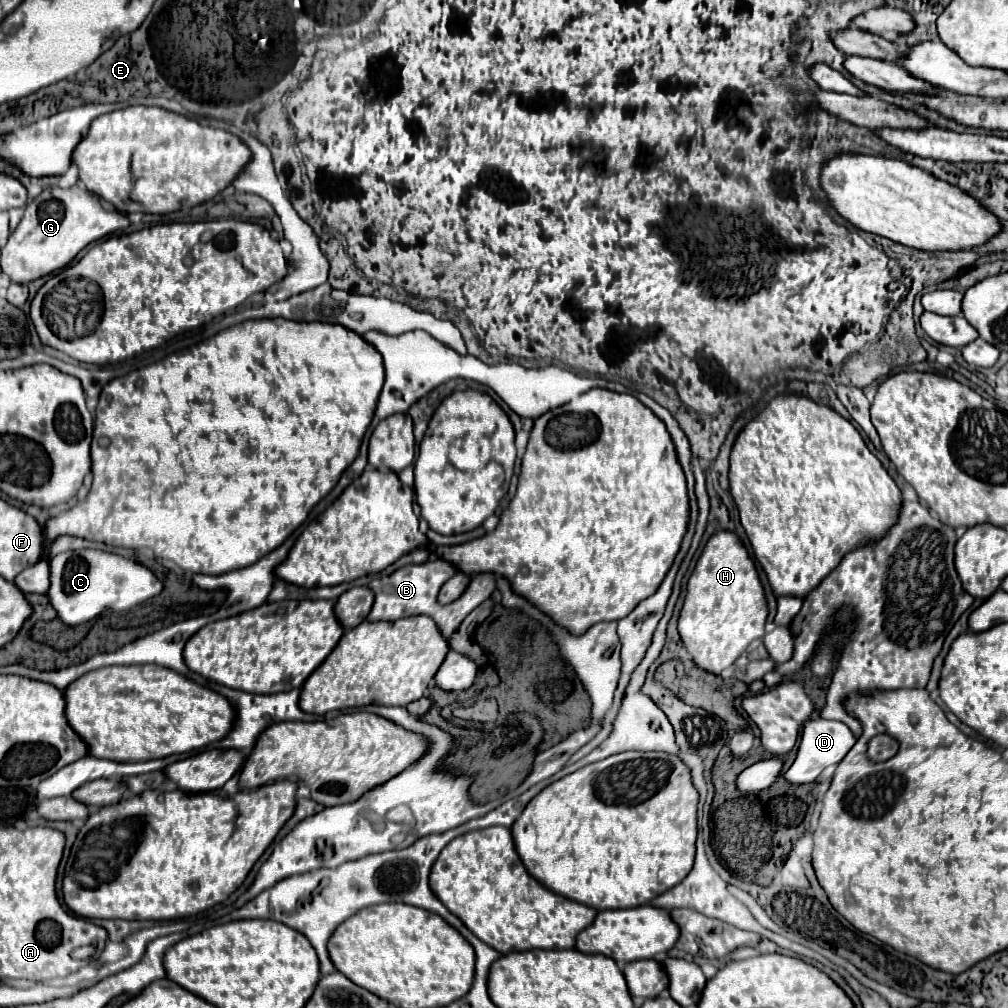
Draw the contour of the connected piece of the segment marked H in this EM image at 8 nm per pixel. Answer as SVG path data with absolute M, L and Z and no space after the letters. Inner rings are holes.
M730 530L714 532L688 580L686 598L678 618L680 640L694 664L712 674L724 672L742 652L746 652L752 640L764 636L766 616L768 606L764 588L742 540Z

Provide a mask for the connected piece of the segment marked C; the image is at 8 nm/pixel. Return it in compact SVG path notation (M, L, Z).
M70 550L70 552L62 552L50 558L50 588L46 592L46 596L50 598L52 608L56 610L58 618L68 624L68 626L78 626L84 624L92 618L96 618L98 614L112 610L112 612L122 612L122 610L130 610L136 604L146 602L148 598L156 596L162 590L160 580L144 566L110 554L110 552L102 552L102 550Z

